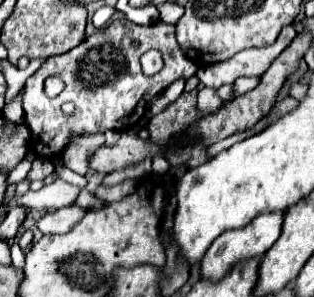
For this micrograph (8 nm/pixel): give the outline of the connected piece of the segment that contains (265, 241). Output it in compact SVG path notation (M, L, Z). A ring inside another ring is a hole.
M270 212L270 214L258 214L258 218L254 218L254 222L246 224L244 228L238 230L228 230L224 234L220 234L212 246L208 248L208 252L204 254L202 262L200 262L200 270L202 270L202 278L208 280L220 280L236 262L252 258L252 256L262 256L266 254L266 250L278 240L280 236L280 226L284 222L284 212Z

